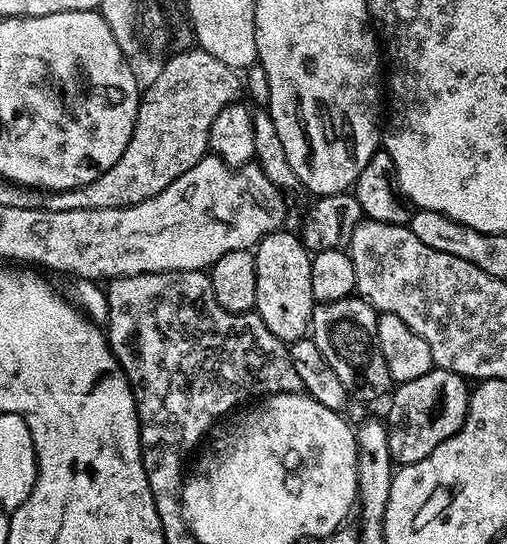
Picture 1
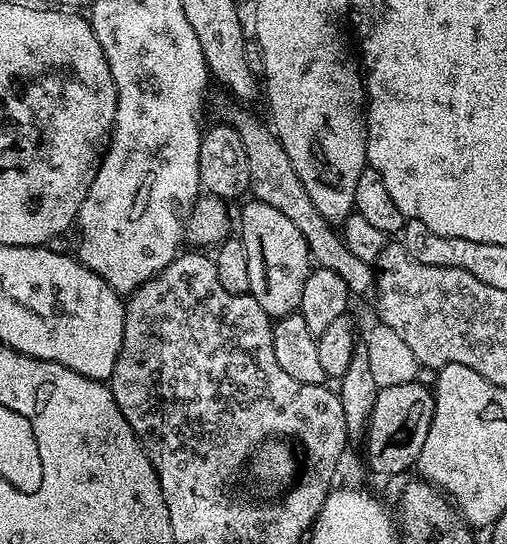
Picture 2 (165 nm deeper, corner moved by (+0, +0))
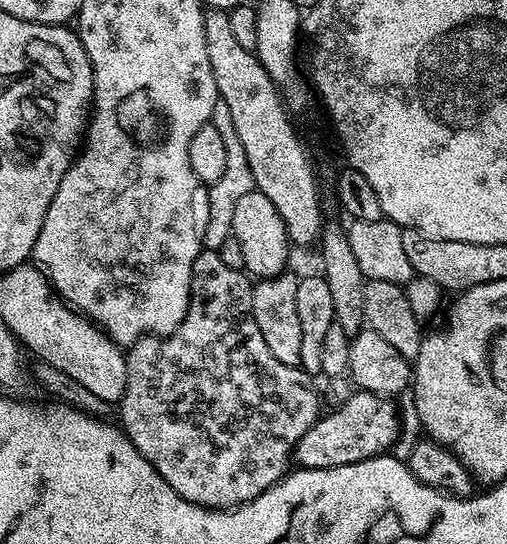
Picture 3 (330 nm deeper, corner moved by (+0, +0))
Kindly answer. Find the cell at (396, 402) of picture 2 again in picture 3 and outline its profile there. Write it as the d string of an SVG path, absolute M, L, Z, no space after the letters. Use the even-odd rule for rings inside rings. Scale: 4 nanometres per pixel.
M356 390L346 402L328 413L321 415L314 426L296 441L293 459L299 467L332 469L334 466L353 465L371 456L385 455L400 438L400 409L395 399Z

